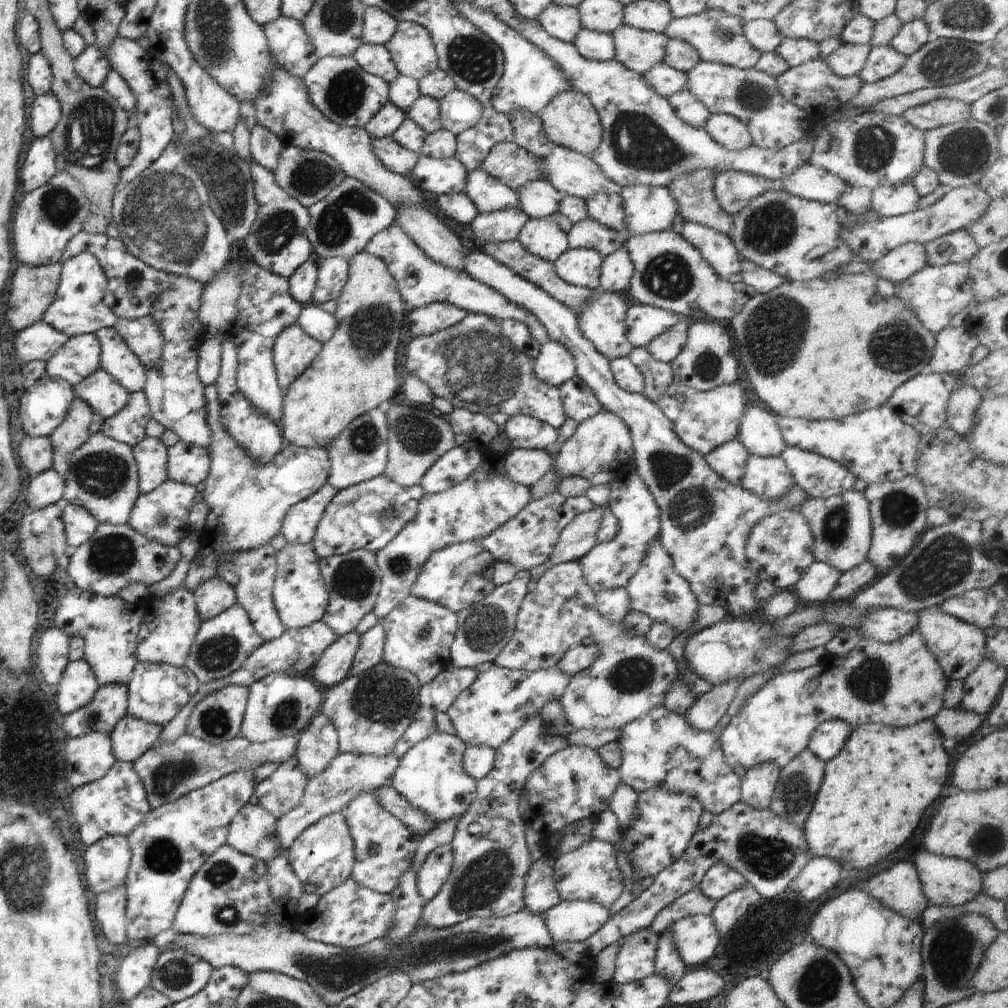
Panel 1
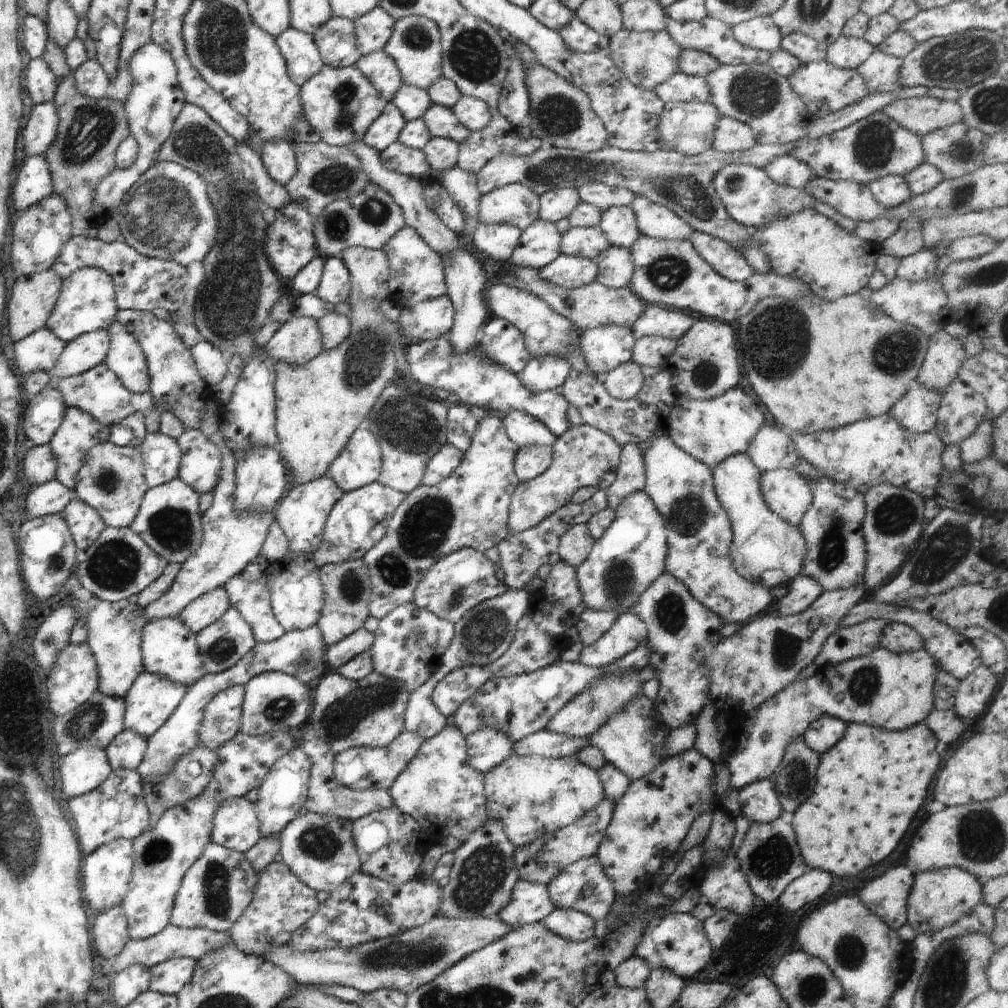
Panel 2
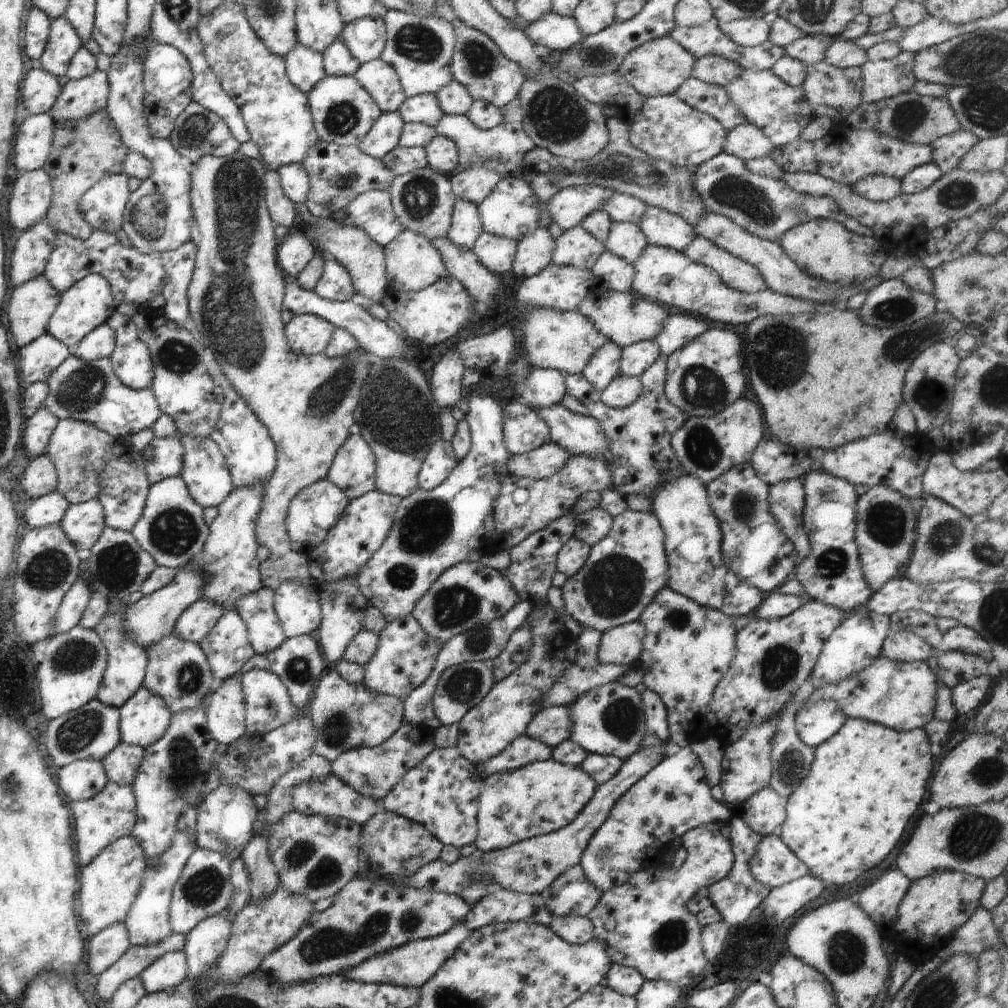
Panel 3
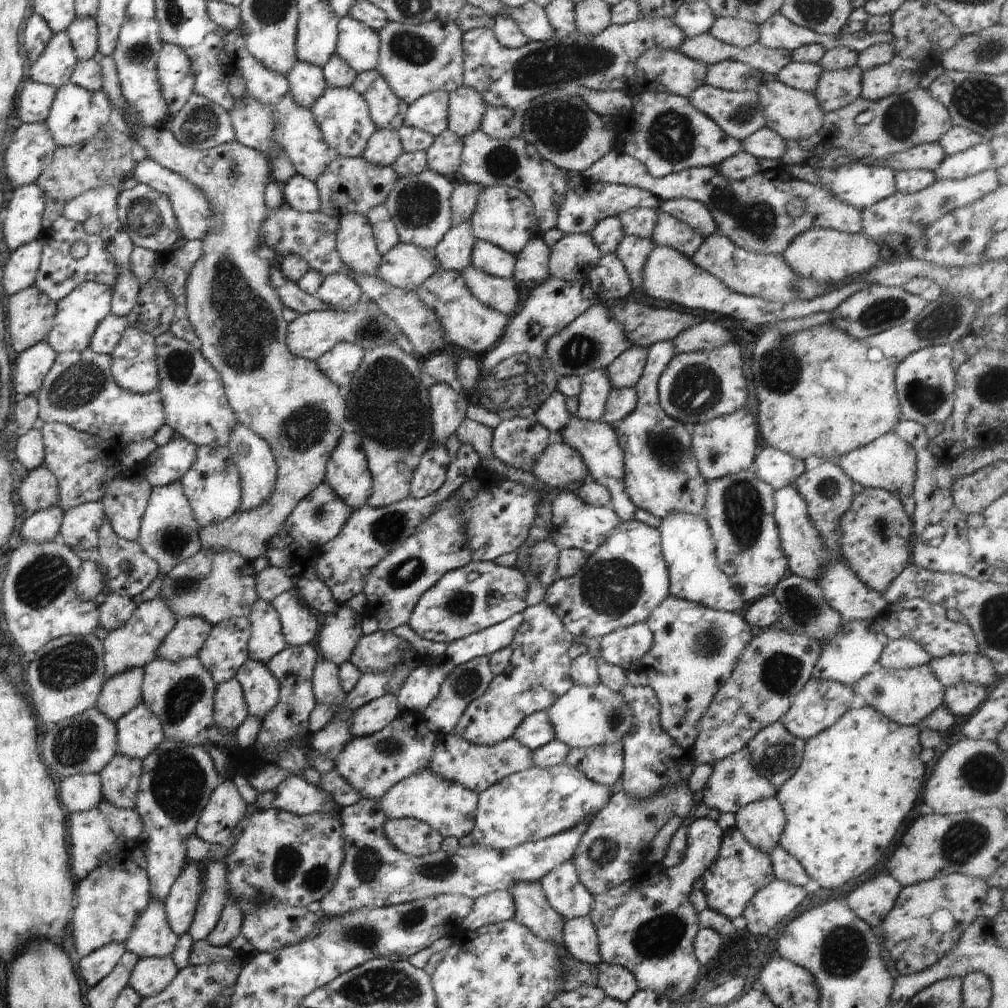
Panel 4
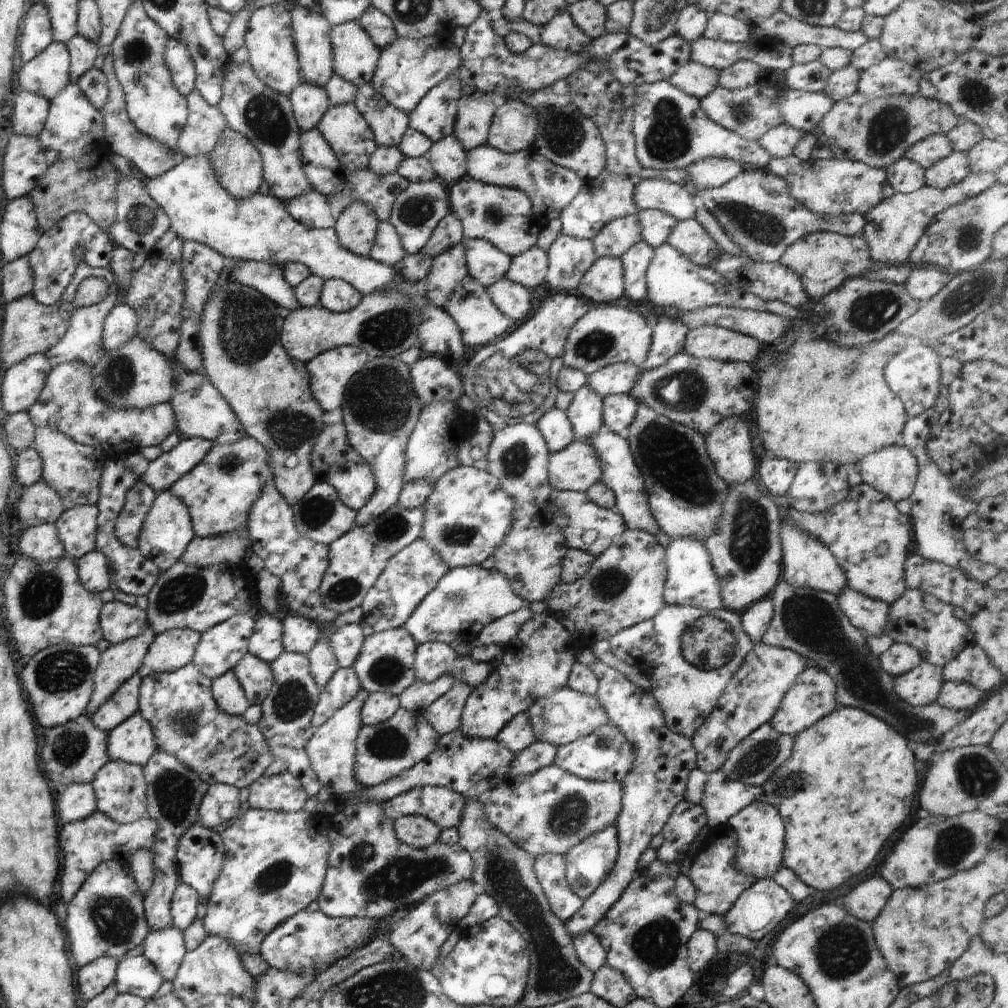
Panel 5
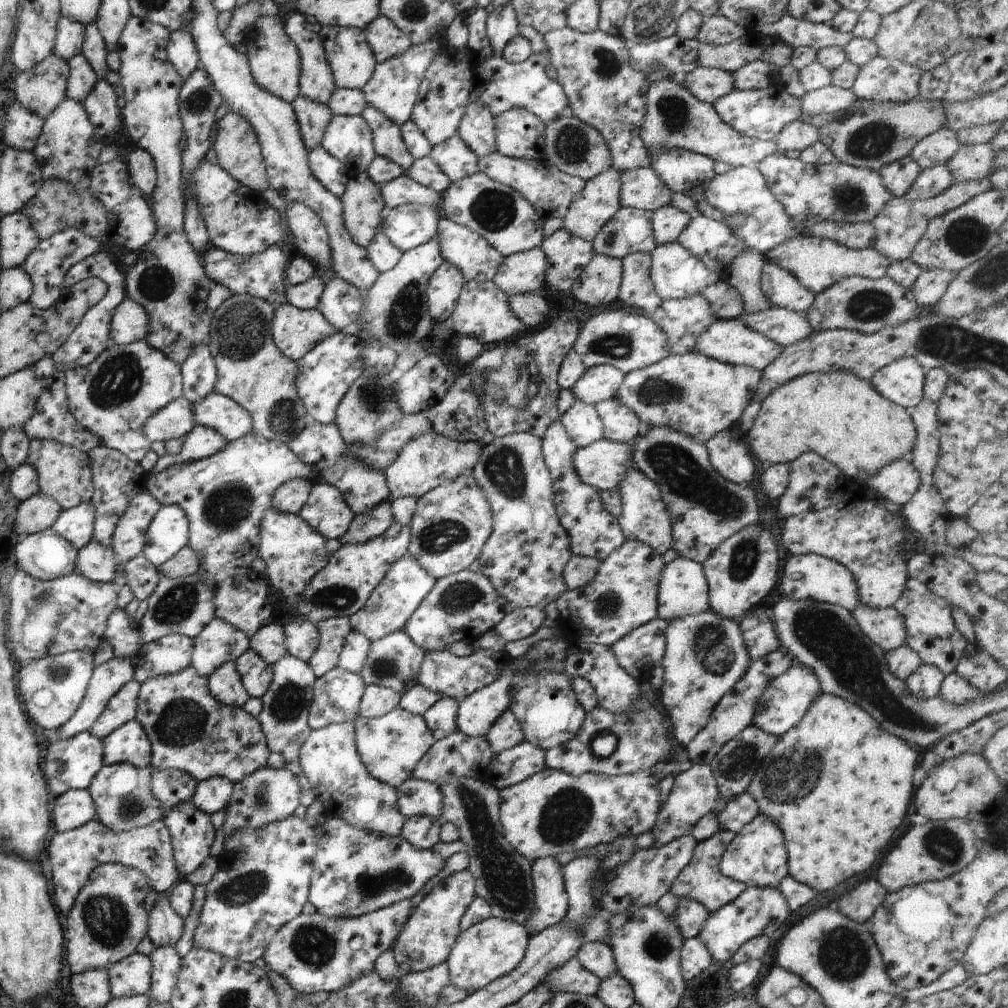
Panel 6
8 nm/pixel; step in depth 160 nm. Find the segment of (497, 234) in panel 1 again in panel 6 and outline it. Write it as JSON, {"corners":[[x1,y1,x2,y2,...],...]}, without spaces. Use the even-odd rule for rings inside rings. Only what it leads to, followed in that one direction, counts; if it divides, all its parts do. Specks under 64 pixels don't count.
{"corners":[[440,216,437,229,436,236,443,260,456,266,463,274,465,282,476,281,483,283,493,280,500,263,503,263,504,257,493,246,490,246,485,238,444,216]]}

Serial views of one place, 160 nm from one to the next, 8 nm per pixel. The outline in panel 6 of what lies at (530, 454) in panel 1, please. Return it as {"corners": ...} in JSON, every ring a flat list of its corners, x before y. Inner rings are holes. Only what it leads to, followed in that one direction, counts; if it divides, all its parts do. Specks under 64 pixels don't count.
{"corners":[[604,438,577,448,573,463,577,477,599,491,618,489,629,467,637,468,633,461,633,448]]}

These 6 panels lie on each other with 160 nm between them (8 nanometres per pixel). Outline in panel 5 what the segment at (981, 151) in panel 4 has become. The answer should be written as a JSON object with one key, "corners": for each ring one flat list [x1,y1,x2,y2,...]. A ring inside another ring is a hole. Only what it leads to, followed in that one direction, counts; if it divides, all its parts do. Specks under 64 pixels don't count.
{"corners":[[952,151,925,170,925,186,942,190,960,182,970,172,967,154,964,151]]}

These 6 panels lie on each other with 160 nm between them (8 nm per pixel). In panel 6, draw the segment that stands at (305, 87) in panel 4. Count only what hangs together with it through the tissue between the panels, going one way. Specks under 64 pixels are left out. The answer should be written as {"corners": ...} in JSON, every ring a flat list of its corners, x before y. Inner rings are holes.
{"corners":[[298,95,292,102,302,142,308,152,321,146,326,127,333,117,326,105,312,102,309,98]]}

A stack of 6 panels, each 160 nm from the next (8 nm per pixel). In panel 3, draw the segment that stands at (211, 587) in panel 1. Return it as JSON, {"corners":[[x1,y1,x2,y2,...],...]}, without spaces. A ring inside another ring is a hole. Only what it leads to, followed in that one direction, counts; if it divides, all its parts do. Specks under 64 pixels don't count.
{"corners":[[204,598,198,599,178,617,172,634,184,641,199,644,224,611,223,605,217,605]]}

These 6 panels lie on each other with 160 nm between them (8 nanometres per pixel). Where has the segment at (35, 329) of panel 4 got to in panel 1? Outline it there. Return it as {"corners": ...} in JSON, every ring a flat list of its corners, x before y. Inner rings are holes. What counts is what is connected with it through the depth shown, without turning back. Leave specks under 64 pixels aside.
{"corners":[[52,263,48,266,33,267,21,264,16,268,12,276,12,286,10,286,10,298,8,298,8,322,12,330,20,332,35,322,42,320,43,314,52,301,59,288,62,263]]}

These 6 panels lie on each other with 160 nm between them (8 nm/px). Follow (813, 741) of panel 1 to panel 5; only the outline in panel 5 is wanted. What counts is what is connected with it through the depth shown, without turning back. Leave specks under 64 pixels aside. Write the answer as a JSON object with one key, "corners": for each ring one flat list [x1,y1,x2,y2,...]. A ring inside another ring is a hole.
{"corners":[[810,665,796,677,794,684,790,685,790,688,784,693,779,709,776,709,775,716,768,723,780,734,798,734,840,706,835,699,835,690,834,679,822,669]]}

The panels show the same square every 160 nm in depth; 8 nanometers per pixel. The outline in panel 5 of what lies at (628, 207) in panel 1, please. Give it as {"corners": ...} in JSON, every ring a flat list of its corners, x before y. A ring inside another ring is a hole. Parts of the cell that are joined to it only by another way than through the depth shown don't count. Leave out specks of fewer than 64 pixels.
{"corners":[[694,218,678,221,667,240,689,261,710,267,719,256,718,242]]}

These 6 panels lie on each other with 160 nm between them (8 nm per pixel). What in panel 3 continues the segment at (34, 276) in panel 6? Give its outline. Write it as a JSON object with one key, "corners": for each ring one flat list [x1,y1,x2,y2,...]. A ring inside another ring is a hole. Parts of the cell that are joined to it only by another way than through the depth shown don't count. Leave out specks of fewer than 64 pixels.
{"corners":[[92,230,87,239,74,238,64,231,57,231,56,236,56,246,42,275,59,294,85,276,100,275,111,284,111,293,116,305,120,302,136,302,139,308,143,308,156,294,162,294,166,300,163,309,165,315,180,328,185,329,184,324,191,317,187,292,197,251,191,240,169,251,142,254,132,246,125,247,116,235,103,230],[161,280,168,280,168,282,162,284]]}

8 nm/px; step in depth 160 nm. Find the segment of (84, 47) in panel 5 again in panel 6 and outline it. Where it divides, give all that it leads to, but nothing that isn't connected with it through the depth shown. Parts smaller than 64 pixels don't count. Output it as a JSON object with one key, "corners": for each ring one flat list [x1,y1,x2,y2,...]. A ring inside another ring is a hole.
{"corners":[[82,53,72,57,68,64,67,98,82,103,94,88,98,78]]}

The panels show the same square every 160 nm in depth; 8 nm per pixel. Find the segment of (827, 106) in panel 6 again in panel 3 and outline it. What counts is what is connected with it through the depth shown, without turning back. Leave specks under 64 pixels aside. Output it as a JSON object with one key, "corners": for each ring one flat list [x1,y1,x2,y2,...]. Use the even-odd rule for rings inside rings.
{"corners":[[743,69,739,77,722,88,726,89,729,99,737,106,739,113,748,123,757,126,772,142,774,148,786,146,798,139,802,129,813,121,814,112,802,87,786,84,772,69]]}

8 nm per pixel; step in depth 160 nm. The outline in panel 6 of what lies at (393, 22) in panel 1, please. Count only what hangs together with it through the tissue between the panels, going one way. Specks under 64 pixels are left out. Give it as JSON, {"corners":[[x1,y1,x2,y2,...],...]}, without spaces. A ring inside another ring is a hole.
{"corners":[[341,26,322,27,322,46,338,89,360,89,372,78,377,65,365,30]]}

